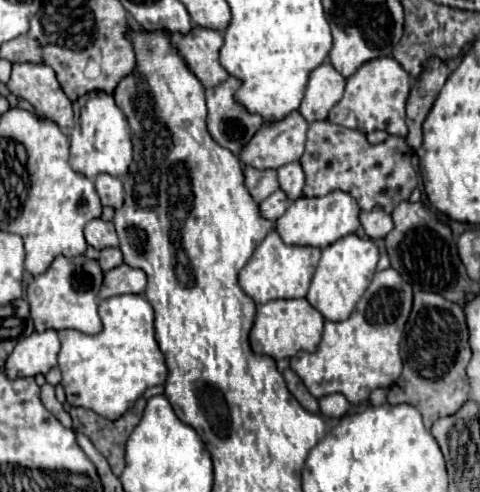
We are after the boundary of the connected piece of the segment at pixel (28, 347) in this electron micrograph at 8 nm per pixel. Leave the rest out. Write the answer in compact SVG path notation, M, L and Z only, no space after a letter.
M48 329L44 333L32 333L22 339L14 351L8 355L4 373L8 379L34 377L38 373L46 375L56 365L56 355L60 351L60 341L56 331Z

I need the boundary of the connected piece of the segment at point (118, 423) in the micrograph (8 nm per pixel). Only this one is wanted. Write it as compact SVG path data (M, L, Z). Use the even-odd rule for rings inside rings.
M140 397L132 409L128 409L120 419L108 421L96 415L94 411L82 409L82 407L72 407L72 429L76 433L88 435L88 439L94 443L94 447L108 459L112 471L120 475L124 471L124 449L128 435L134 431L138 421L142 419L146 399Z

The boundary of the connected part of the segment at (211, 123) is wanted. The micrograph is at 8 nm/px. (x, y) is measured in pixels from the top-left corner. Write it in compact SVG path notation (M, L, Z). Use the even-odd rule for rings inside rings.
M228 77L224 83L206 89L208 105L208 131L216 143L232 151L234 155L252 139L252 135L264 123L260 115L248 113L234 101L234 93L240 87L236 77Z

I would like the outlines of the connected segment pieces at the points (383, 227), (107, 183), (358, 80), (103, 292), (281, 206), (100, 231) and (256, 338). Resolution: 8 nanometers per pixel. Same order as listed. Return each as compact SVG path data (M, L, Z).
M372 209L372 211L362 211L360 213L360 223L364 227L364 233L370 239L384 239L390 231L392 231L392 217L388 213L384 213L382 209Z
M98 175L96 181L96 191L100 195L100 201L102 205L110 205L114 209L120 209L122 207L122 201L124 201L124 189L122 189L122 181L118 177L112 177L112 175Z
M378 57L368 63L364 63L352 77L346 79L346 93L342 101L330 111L328 121L356 129L360 133L372 133L376 129L382 129L390 135L406 137L408 125L406 125L406 103L408 103L408 91L410 75L396 63L392 57Z
M126 263L120 267L114 267L112 271L104 273L104 283L100 289L100 299L116 297L116 295L140 295L146 287L146 275L140 269L132 269Z
M276 191L260 203L260 215L264 215L264 219L268 221L276 221L288 207L290 207L288 197L282 191Z
M92 219L84 227L84 237L86 237L86 243L98 251L102 251L106 247L118 247L118 235L114 231L114 225L106 223L102 219Z
M276 299L258 305L256 319L250 331L250 347L258 355L268 355L274 361L294 357L298 351L316 351L322 339L324 317L306 299Z

